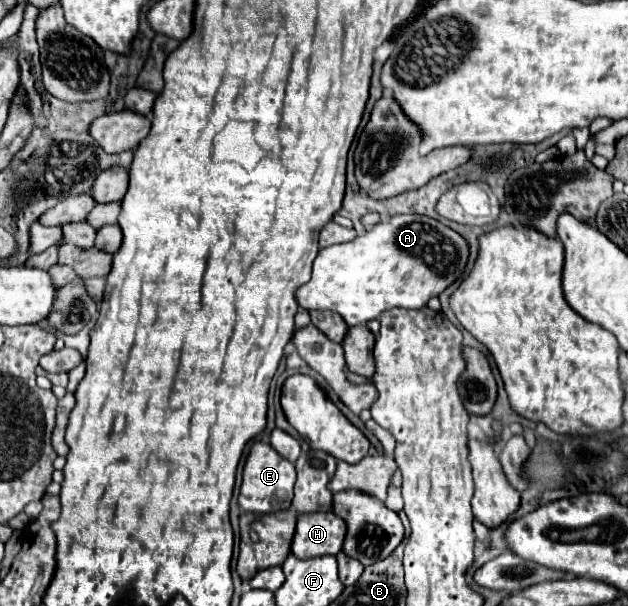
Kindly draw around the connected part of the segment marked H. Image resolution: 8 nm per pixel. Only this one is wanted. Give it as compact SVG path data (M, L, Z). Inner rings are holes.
M316 511L298 515L292 553L298 559L320 555L336 555L342 549L346 523L332 511Z

